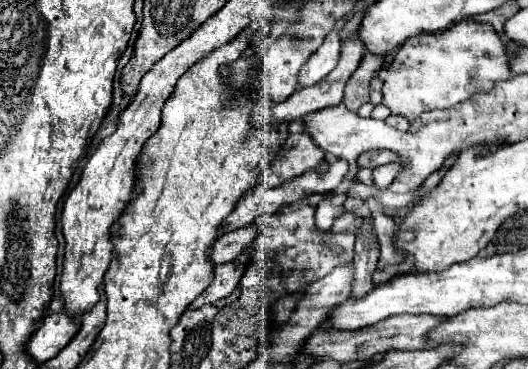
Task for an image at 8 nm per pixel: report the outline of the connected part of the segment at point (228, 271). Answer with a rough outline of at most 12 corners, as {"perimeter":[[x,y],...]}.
{"perimeter":[[218,264],[210,286],[190,304],[200,308],[226,298],[238,286],[246,266]]}

